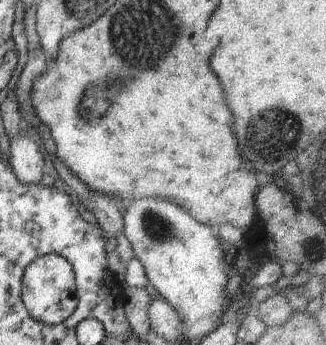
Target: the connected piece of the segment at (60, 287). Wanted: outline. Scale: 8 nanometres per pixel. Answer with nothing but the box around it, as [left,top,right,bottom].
[20,254,78,326]

